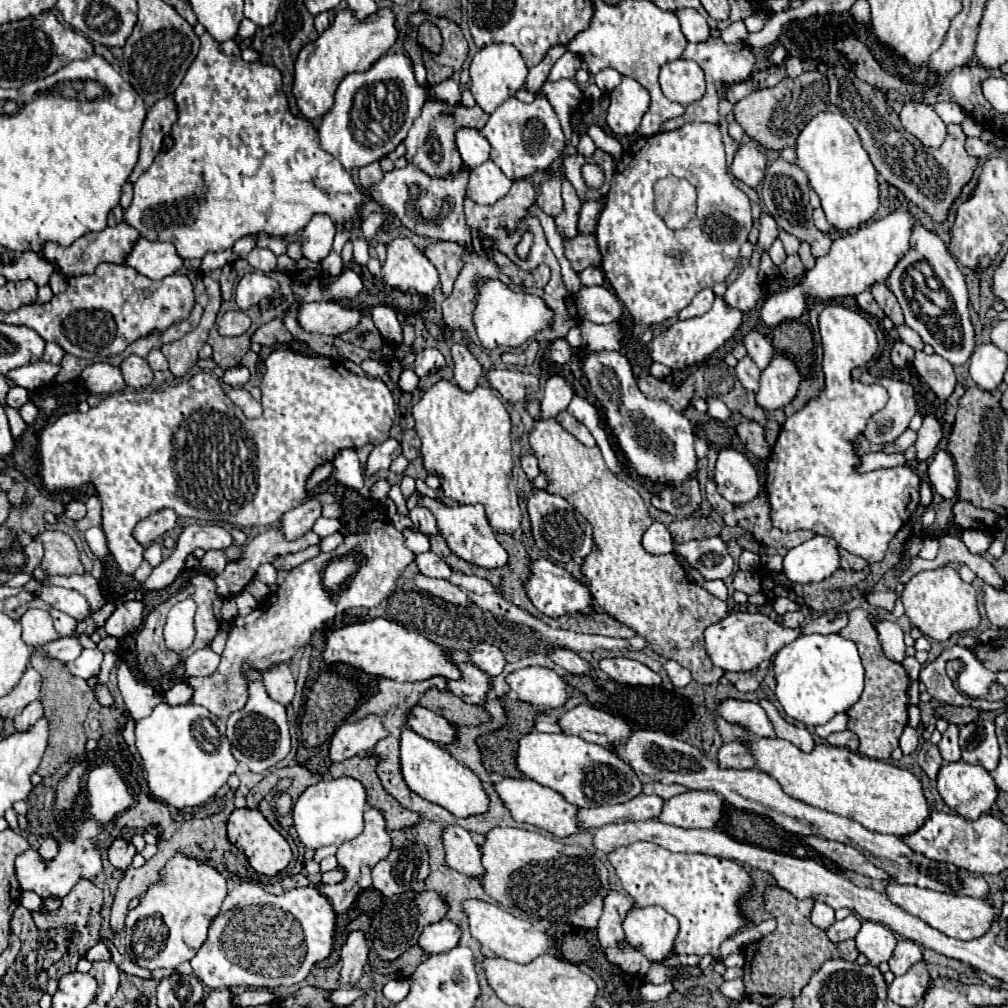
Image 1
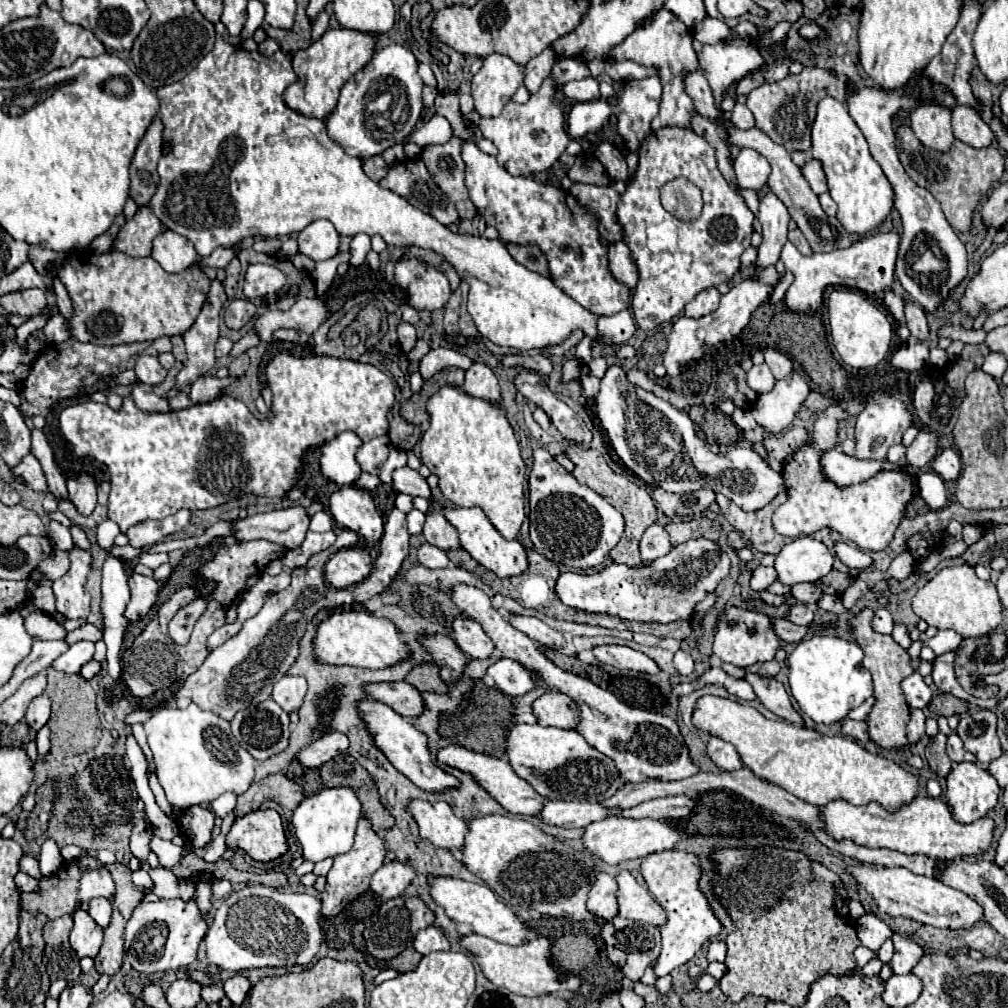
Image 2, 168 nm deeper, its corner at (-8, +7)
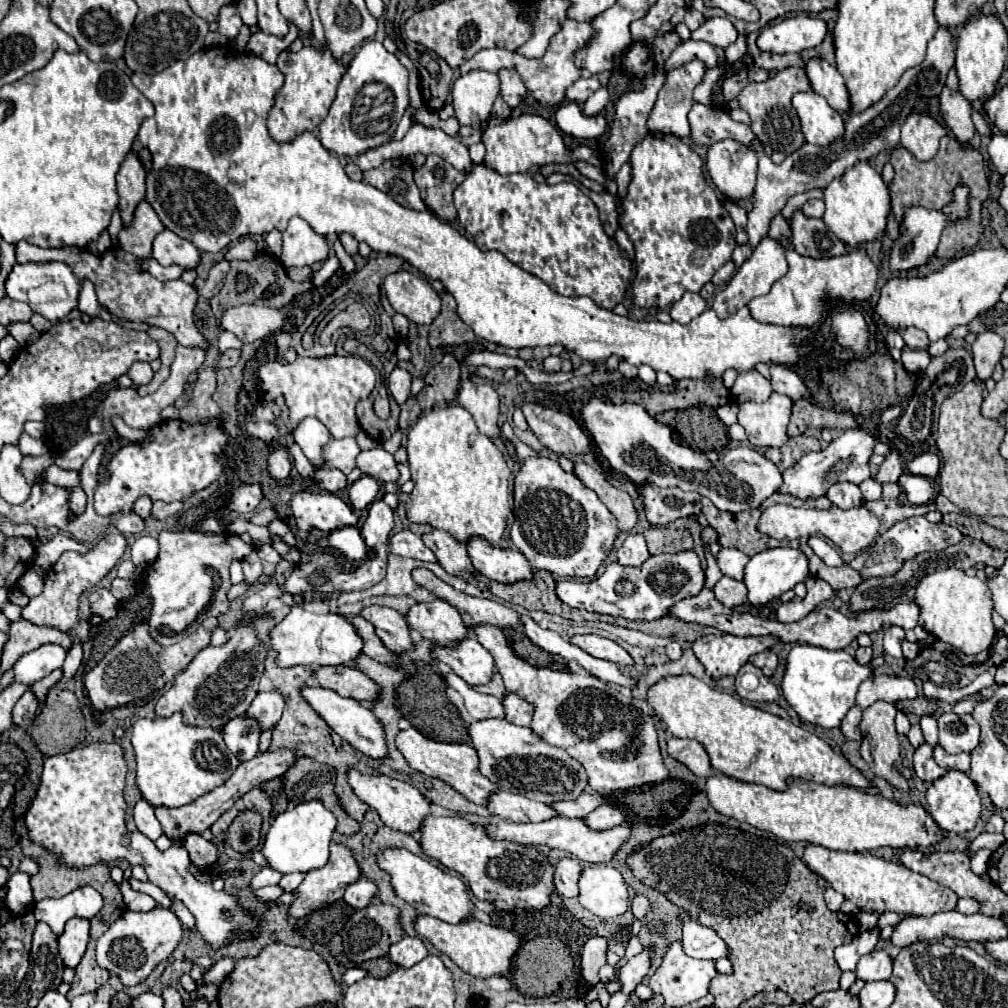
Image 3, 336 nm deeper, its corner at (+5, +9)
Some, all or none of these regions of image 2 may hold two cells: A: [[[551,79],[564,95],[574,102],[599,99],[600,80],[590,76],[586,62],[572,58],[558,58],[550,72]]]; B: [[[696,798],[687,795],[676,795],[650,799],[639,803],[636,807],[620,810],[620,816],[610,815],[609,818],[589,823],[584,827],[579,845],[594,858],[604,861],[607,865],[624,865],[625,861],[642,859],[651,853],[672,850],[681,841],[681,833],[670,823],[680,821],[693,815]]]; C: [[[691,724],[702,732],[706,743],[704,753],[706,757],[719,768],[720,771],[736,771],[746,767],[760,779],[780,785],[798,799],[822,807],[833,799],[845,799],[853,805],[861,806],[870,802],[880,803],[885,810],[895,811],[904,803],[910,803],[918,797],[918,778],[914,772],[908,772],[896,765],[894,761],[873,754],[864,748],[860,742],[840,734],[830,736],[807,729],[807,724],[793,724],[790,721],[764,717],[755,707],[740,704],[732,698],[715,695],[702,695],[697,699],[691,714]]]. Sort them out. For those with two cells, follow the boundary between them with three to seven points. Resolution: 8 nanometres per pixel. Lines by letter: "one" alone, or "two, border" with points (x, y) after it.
A: two, border (589, 76), (569, 80), (559, 87)
B: two, border (620, 816), (629, 818), (650, 817), (669, 821)
C: two, border (707, 736), (713, 735), (729, 742), (734, 747), (743, 766)

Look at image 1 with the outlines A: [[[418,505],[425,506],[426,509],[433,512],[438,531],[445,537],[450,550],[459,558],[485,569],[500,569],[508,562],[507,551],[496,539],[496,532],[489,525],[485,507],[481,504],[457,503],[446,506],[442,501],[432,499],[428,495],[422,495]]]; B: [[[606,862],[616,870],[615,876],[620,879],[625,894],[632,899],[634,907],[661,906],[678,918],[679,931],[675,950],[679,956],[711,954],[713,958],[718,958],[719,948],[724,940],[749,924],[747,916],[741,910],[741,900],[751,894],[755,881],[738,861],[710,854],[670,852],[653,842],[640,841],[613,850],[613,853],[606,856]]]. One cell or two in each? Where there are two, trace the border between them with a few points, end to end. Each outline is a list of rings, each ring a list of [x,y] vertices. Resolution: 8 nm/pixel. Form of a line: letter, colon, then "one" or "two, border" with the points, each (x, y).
A: one
B: one

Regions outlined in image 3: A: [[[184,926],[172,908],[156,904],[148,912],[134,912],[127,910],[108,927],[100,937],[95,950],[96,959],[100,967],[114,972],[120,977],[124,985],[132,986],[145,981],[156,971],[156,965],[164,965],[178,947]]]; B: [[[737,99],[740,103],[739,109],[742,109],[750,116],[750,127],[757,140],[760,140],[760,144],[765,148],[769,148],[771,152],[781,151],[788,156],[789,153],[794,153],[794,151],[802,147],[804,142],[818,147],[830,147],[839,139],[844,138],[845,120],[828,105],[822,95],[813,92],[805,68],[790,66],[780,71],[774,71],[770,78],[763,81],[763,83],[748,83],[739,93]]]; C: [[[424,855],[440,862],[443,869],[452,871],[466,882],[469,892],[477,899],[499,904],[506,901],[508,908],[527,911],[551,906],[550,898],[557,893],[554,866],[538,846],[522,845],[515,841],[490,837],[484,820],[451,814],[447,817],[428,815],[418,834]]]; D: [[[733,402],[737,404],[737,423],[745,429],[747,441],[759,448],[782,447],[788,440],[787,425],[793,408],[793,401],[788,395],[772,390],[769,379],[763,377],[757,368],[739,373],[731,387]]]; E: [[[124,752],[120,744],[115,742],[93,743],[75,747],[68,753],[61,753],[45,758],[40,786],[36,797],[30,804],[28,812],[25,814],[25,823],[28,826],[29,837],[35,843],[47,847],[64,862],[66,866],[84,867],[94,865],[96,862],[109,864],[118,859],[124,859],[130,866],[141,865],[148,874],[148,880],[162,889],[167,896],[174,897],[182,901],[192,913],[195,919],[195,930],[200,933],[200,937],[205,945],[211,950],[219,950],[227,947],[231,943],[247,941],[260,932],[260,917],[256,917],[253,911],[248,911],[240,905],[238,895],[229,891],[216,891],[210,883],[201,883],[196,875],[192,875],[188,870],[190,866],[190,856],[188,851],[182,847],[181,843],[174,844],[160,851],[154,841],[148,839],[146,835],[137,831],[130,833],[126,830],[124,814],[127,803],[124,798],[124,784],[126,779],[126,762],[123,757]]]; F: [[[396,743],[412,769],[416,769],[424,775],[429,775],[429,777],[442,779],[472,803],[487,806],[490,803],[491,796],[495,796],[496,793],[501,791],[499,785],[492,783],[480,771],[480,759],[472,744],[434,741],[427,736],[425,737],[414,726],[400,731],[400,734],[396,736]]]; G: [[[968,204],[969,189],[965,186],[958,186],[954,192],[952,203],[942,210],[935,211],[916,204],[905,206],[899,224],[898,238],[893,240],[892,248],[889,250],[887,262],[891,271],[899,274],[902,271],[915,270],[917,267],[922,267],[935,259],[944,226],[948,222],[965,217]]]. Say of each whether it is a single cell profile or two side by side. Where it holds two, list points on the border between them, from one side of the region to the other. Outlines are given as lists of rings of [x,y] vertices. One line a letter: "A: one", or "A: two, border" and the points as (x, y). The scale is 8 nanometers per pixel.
A: one
B: two, border (812, 92), (800, 91), (791, 98), (791, 105), (795, 109), (805, 141)
C: one
D: two, border (773, 391), (764, 401), (746, 399), (736, 403)
E: one
F: one
G: one

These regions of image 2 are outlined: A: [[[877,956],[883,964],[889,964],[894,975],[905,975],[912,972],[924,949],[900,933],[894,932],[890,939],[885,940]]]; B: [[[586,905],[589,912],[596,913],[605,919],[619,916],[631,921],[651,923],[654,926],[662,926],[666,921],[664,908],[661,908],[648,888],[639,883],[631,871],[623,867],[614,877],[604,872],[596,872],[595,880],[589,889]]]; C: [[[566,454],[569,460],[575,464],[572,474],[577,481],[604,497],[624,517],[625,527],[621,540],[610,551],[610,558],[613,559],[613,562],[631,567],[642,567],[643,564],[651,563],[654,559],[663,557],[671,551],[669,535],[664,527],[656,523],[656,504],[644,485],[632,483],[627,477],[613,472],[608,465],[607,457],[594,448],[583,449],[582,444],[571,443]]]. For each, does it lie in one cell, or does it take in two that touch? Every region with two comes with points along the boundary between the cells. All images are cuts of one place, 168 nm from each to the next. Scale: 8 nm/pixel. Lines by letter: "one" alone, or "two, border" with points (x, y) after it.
A: two, border (892, 937), (891, 940), (894, 948), (888, 963)
B: two, border (614, 877), (616, 883), (617, 915)
C: two, border (655, 523), (651, 524), (642, 533), (640, 538), (638, 551), (639, 558), (643, 563)

